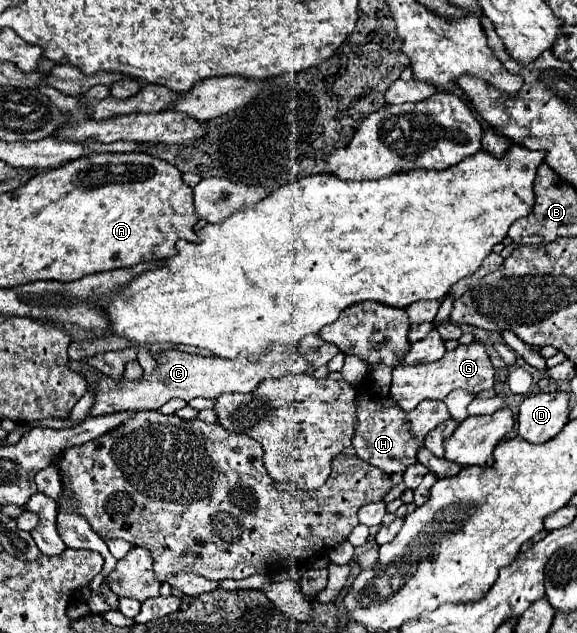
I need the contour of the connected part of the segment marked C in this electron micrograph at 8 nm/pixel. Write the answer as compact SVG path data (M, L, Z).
M274 345L268 353L260 355L258 361L248 359L222 359L222 357L200 357L182 353L178 349L166 349L156 359L156 369L150 375L144 375L140 381L128 381L122 377L114 381L98 373L96 391L94 391L94 405L88 415L108 415L118 411L138 411L138 409L160 409L170 399L184 399L190 401L194 397L220 397L222 393L250 393L262 383L264 379L276 379L290 373L306 373L310 365L304 361L302 355L290 353L286 345Z

